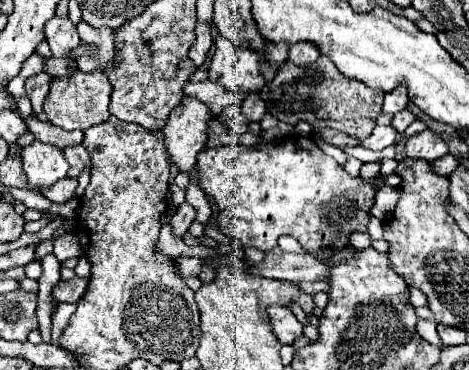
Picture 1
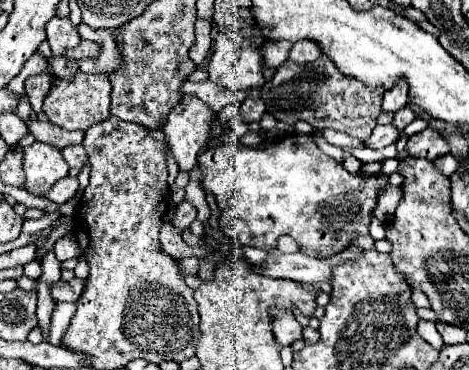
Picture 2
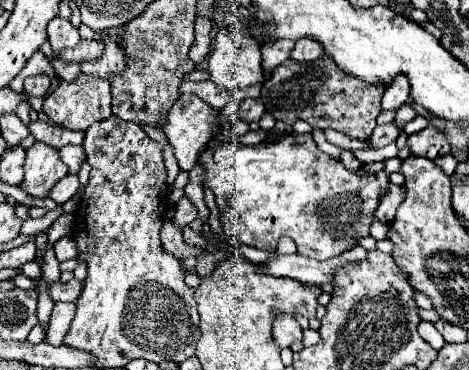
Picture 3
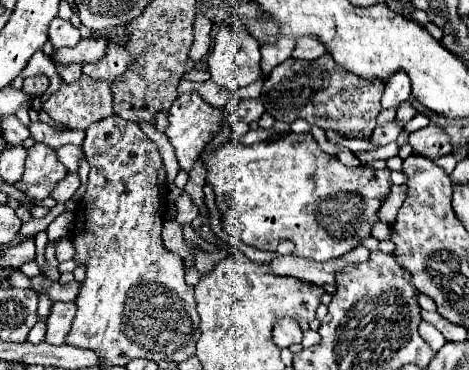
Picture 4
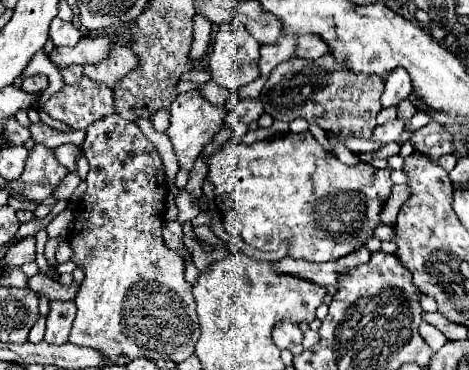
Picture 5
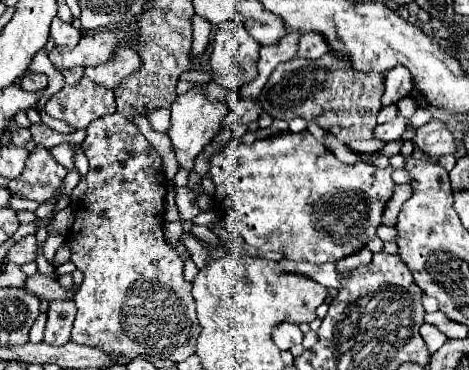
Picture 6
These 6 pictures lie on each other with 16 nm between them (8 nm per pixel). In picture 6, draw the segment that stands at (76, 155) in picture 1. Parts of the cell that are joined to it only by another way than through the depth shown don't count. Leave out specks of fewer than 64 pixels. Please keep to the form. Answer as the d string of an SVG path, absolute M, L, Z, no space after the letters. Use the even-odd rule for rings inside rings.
M60 144L60 146L52 148L50 152L56 156L56 160L62 166L66 166L68 170L74 170L74 146L72 144Z

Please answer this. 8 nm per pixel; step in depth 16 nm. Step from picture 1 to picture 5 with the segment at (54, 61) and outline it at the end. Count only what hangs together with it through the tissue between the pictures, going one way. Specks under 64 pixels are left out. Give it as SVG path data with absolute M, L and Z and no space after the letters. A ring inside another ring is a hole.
M74 66L74 68L58 68L58 72L62 74L66 84L76 84L82 76L82 66Z

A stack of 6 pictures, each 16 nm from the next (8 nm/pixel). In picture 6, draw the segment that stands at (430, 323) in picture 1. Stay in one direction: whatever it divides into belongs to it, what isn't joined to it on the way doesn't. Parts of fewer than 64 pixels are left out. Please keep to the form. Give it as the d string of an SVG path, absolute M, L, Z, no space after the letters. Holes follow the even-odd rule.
M426 322L420 326L420 334L422 334L424 342L428 344L428 348L430 348L432 352L436 352L436 350L446 342L446 336L444 336L438 328L434 328L434 326L426 324Z

